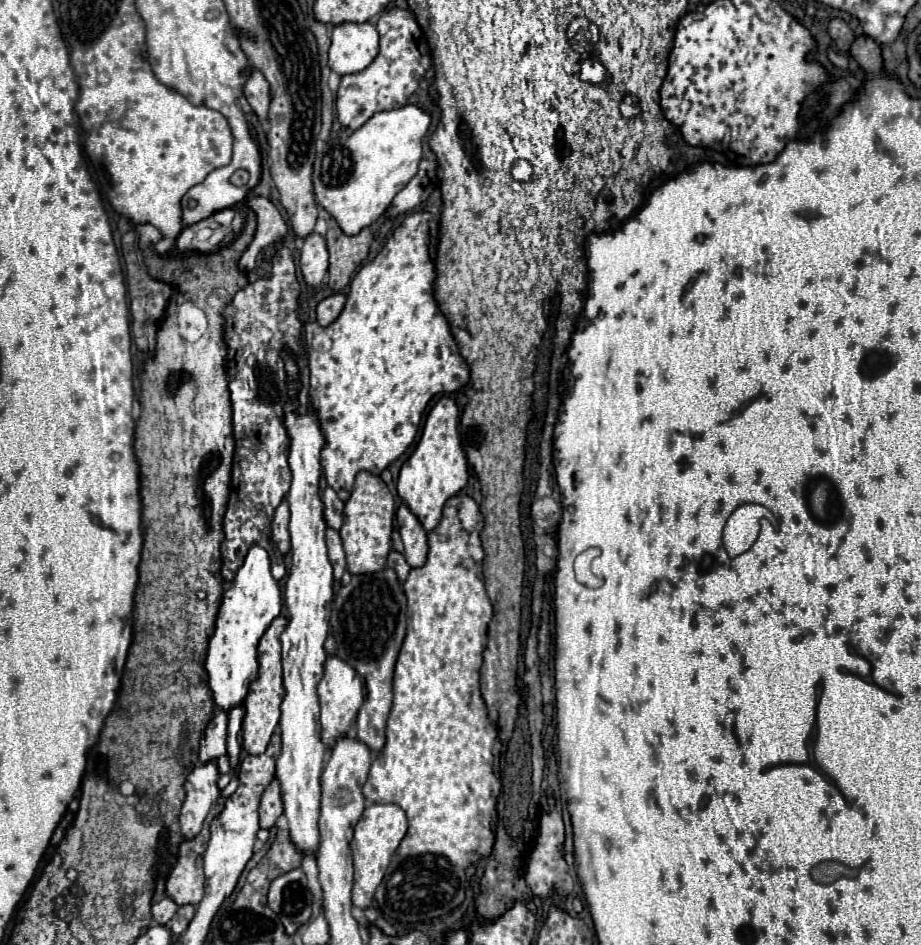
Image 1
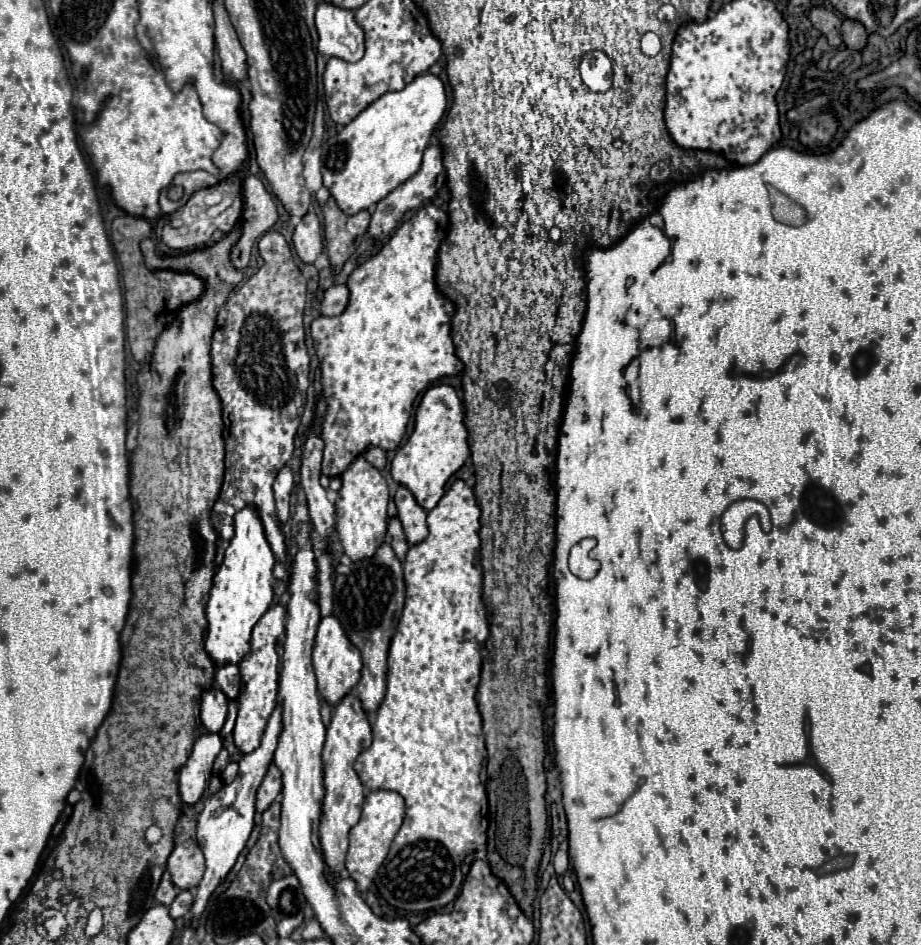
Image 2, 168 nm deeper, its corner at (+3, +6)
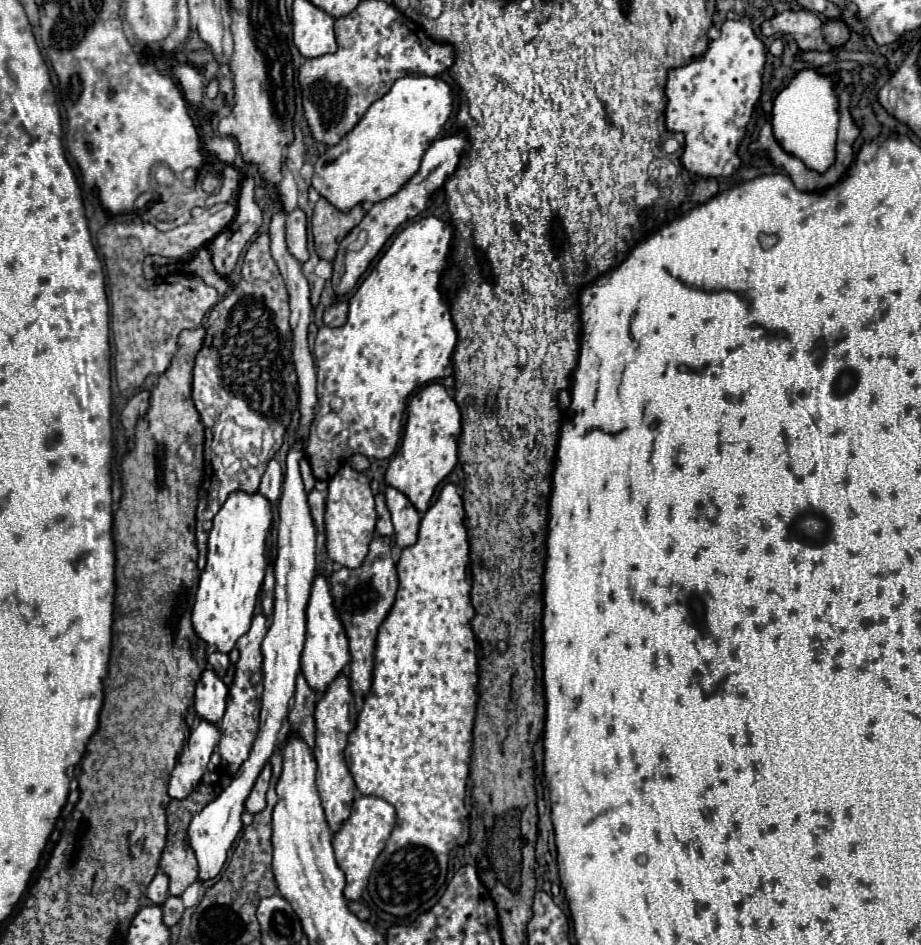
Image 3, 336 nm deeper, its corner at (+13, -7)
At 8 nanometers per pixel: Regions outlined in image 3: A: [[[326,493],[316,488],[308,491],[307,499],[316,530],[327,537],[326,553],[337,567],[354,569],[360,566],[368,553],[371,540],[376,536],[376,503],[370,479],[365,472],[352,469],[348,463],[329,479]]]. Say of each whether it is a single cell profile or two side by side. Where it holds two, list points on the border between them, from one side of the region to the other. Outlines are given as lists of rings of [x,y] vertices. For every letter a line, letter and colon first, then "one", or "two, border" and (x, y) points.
A: two, border (325, 493), (324, 512), (324, 531)

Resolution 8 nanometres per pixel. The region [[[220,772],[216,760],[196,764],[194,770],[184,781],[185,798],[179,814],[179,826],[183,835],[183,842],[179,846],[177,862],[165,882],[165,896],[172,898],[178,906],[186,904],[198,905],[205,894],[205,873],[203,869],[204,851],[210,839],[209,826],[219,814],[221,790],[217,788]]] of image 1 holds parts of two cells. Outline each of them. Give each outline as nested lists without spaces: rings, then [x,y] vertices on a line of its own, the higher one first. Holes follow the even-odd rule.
[[[216,760],[196,764],[184,781],[185,798],[179,814],[183,839],[192,839],[200,833],[207,814],[218,804],[221,790],[217,788],[220,772]]]
[[[213,805],[200,833],[192,839],[183,839],[179,846],[177,862],[165,882],[165,896],[172,898],[178,906],[198,905],[204,897],[203,856],[210,839],[209,826],[219,811],[220,806]]]

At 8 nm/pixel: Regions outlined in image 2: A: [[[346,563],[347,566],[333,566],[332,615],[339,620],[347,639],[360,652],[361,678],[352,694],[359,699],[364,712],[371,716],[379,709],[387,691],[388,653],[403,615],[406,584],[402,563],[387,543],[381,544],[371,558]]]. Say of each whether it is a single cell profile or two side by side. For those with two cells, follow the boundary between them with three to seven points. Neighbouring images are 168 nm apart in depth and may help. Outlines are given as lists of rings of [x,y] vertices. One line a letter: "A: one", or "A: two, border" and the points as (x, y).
A: one

